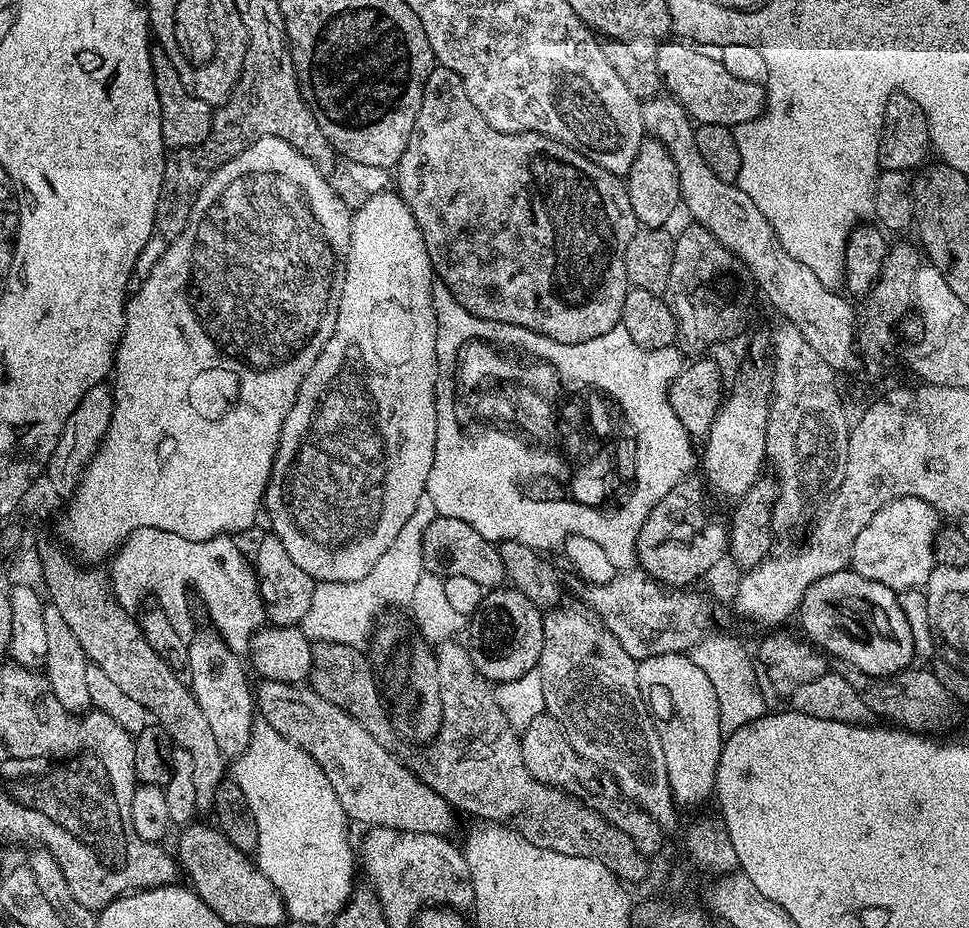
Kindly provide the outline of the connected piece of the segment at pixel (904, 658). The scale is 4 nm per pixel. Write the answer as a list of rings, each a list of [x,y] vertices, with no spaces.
[[[845,570],[838,574],[830,574],[826,578],[818,578],[800,603],[798,621],[804,627],[803,635],[817,649],[823,650],[829,657],[837,656],[840,662],[852,664],[871,676],[892,676],[913,663],[914,634],[910,624],[906,622],[906,614],[900,605],[900,598],[892,589],[882,586],[882,582],[874,582],[870,578],[862,578],[862,574]]]

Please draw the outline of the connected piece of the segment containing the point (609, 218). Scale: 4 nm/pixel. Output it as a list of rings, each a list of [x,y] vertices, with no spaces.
[[[443,66],[433,67],[430,78],[426,78],[426,86],[422,90],[422,106],[418,110],[410,142],[406,142],[406,150],[396,164],[394,175],[395,191],[406,202],[410,214],[414,214],[422,238],[426,242],[426,254],[432,263],[435,279],[445,284],[463,308],[470,310],[470,314],[494,322],[522,326],[546,338],[554,338],[554,342],[571,343],[573,340],[588,339],[588,336],[592,335],[598,337],[618,327],[622,306],[626,302],[626,294],[630,287],[624,261],[626,246],[633,234],[638,231],[628,190],[621,177],[610,174],[610,170],[598,166],[598,162],[586,158],[569,144],[544,136],[541,132],[494,130],[494,126],[490,126],[490,122],[486,122],[486,118],[478,114],[474,102],[466,98],[466,86],[462,86],[462,78],[458,78],[454,70]]]

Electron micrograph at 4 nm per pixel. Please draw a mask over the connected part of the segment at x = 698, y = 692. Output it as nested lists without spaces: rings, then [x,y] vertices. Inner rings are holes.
[[[675,652],[639,661],[636,681],[662,742],[666,774],[677,805],[700,804],[707,796],[709,799],[716,787],[718,758],[726,739],[718,718],[718,694],[714,694],[710,678],[706,678],[691,655]]]

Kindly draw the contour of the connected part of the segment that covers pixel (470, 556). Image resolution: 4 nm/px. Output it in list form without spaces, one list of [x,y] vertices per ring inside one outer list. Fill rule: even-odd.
[[[433,515],[425,523],[422,558],[425,573],[440,577],[470,578],[485,590],[501,587],[506,580],[499,547],[493,541],[482,538],[482,534],[474,530],[474,526],[458,522],[458,518]]]

